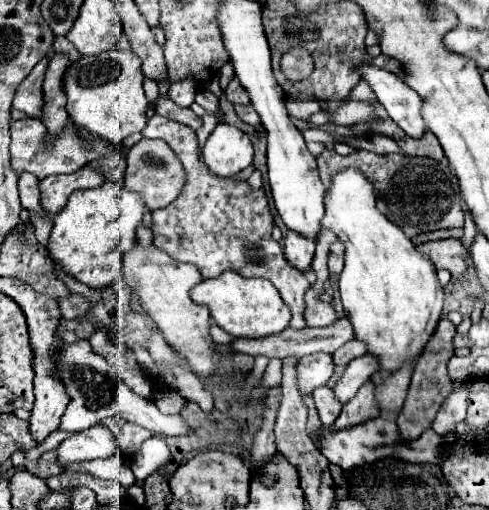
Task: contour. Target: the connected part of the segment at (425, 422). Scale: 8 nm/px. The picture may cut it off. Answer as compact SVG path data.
M443 315L433 339L429 341L425 353L417 359L413 369L413 379L409 385L409 393L405 399L405 407L397 417L399 432L404 439L417 439L425 429L431 427L433 417L437 415L437 409L443 405L445 397L449 397L449 391L453 391L453 381L447 375L447 363L453 357L453 337L457 335L457 327Z

